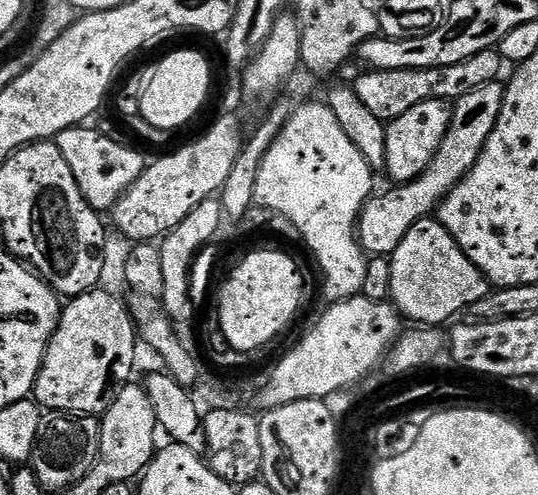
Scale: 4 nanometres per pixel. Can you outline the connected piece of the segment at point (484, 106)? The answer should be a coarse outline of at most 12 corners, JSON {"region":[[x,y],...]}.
{"region":[[505,84],[455,100],[442,145],[412,182],[365,203],[358,238],[391,256],[474,169]]}

